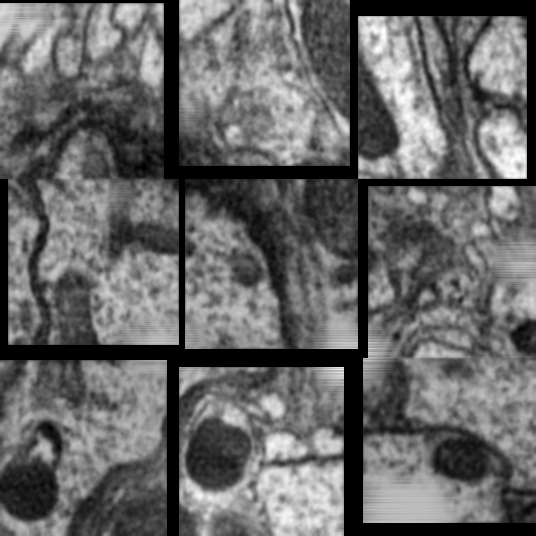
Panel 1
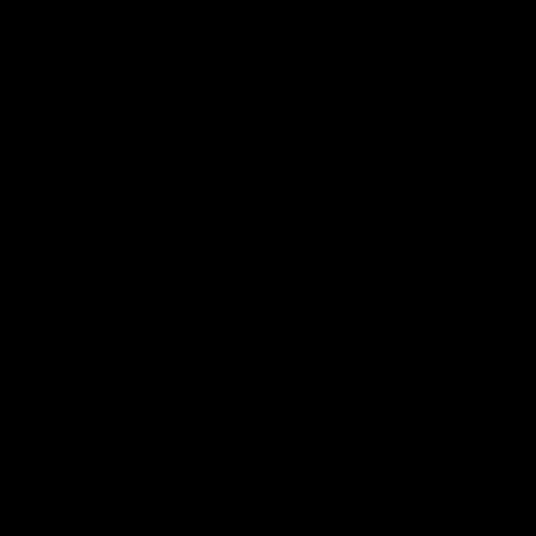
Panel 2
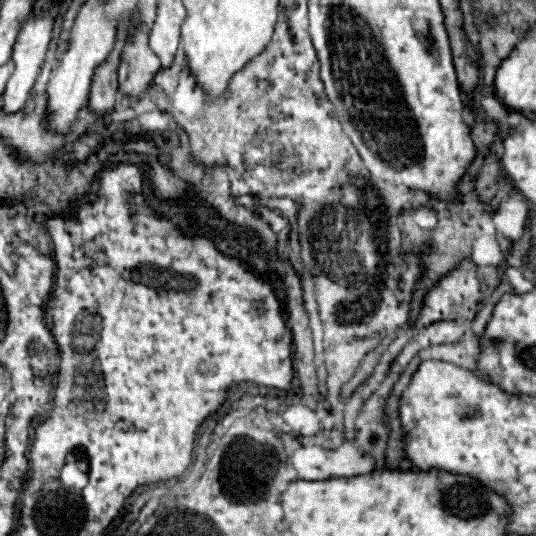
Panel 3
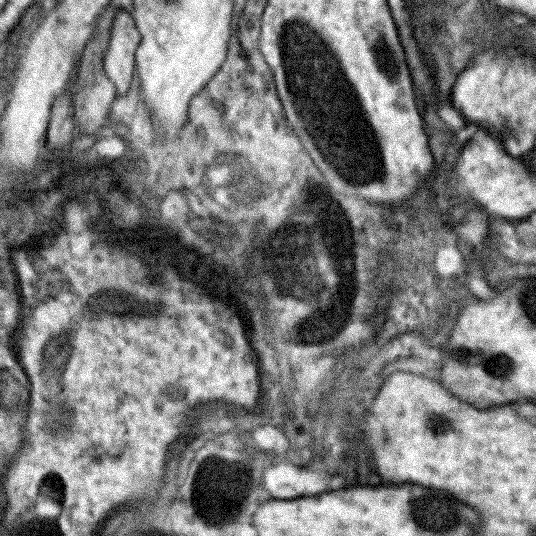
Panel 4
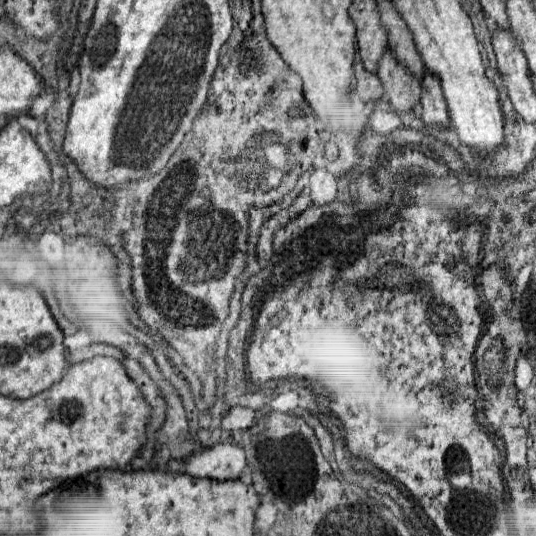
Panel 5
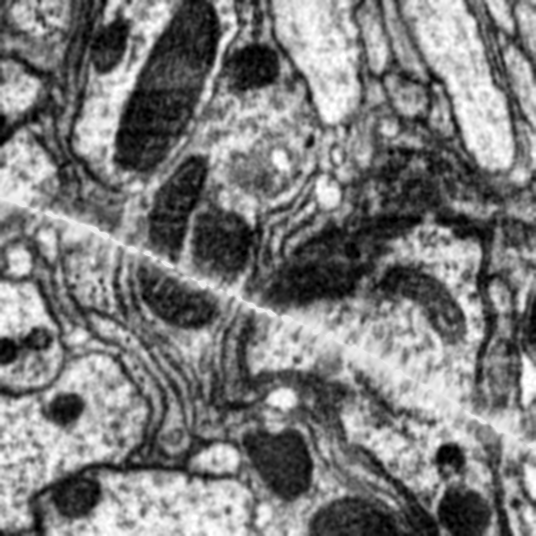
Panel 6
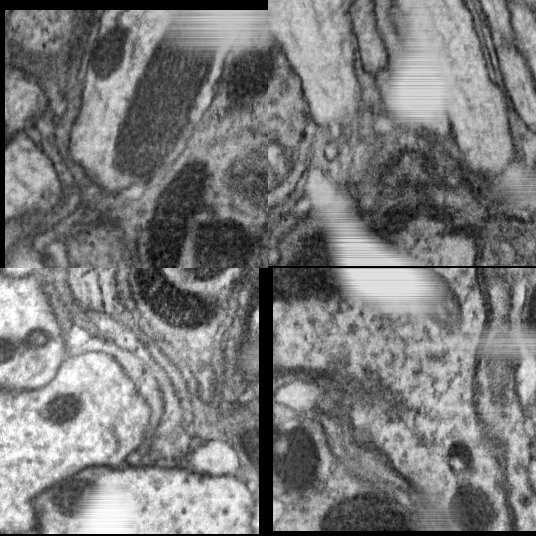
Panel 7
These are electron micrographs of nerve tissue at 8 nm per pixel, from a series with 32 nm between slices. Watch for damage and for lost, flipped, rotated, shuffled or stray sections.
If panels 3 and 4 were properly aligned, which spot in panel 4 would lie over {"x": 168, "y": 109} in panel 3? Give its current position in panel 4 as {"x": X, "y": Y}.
{"x": 126, "y": 135}

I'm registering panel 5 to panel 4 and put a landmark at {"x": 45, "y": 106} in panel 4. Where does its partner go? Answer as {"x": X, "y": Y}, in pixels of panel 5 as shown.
{"x": 447, "y": 77}

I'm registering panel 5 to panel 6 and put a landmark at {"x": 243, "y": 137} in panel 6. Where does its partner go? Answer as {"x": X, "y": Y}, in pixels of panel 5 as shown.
{"x": 237, "y": 134}

